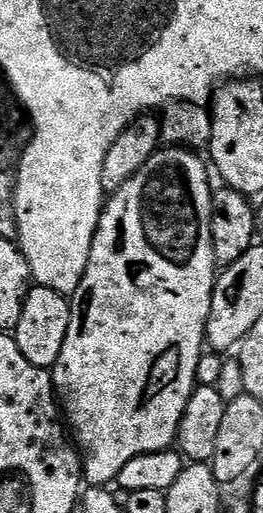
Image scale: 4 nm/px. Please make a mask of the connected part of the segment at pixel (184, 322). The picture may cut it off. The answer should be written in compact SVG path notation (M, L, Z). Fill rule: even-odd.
M159 147L157 152L148 158L144 166L120 190L116 190L105 201L96 234L92 238L92 250L88 258L88 266L82 275L80 286L69 297L70 325L68 338L64 338L64 346L60 350L60 358L56 358L52 369L54 377L54 391L58 397L64 420L72 429L73 439L80 449L84 480L90 486L110 486L115 483L124 470L124 466L132 458L140 454L165 452L177 441L180 418L184 418L184 406L188 406L188 398L194 393L198 384L196 366L204 354L206 344L206 327L208 314L212 310L212 294L216 279L216 265L212 250L212 183L208 164L202 160L197 151L188 148Z

